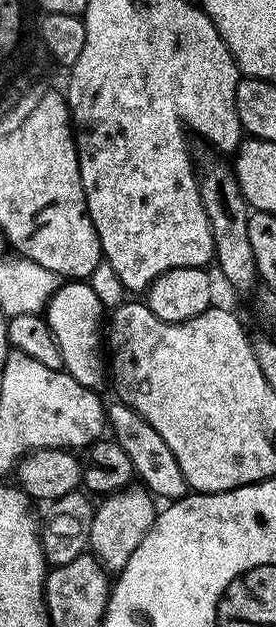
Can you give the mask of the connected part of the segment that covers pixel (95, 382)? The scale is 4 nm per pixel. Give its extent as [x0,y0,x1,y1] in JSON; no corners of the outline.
[45,281,107,390]

